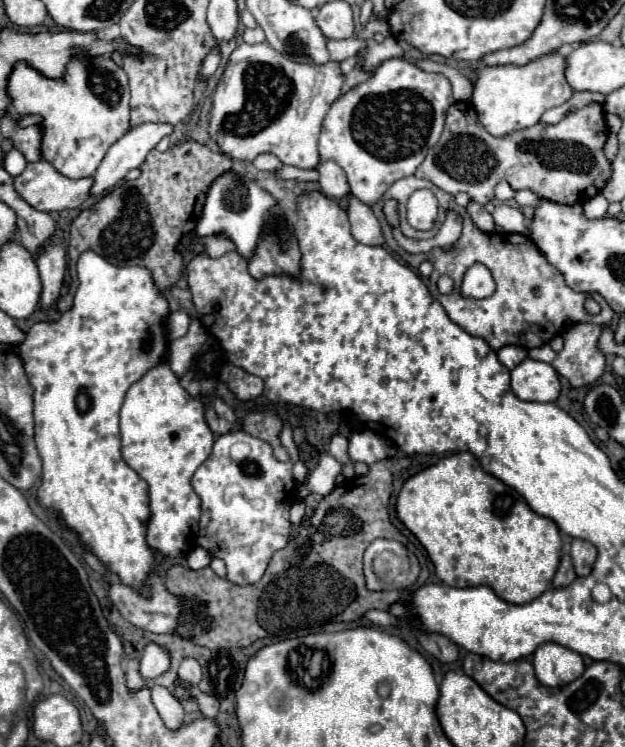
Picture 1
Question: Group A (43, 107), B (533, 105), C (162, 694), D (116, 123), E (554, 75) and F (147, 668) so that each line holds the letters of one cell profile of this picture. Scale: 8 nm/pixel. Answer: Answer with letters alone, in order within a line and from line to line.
A D
B E
C
F

